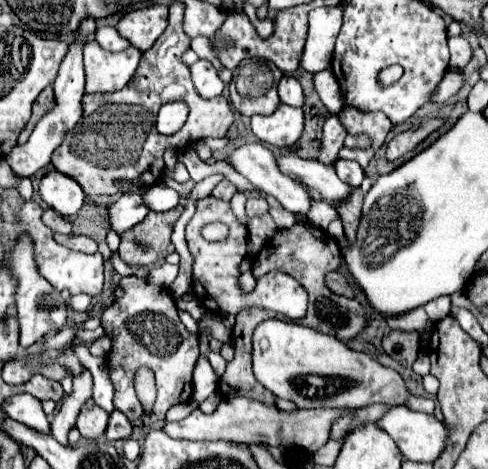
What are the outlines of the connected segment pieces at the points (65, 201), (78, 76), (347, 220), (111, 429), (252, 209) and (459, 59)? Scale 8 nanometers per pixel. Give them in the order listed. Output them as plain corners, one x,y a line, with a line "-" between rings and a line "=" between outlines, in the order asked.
50,171
40,181
40,197
60,215
74,215
84,205
82,187
60,171
=
84,17
80,21
80,27
76,31
76,37
74,41
70,43
68,47
68,53
64,57
64,61
60,63
60,71
58,71
58,77
54,81
54,107
38,121
38,125
34,127
30,139
24,143
24,145
16,145
10,149
10,153
6,155
6,161
8,165
14,169
16,175
24,175
24,177
30,177
34,175
38,169
46,167
50,163
50,157
52,153
60,147
60,143
64,141
66,133
74,129
74,125
82,119
84,111
82,111
82,97
84,97
84,65
82,65
82,49
84,49
84,39
88,35
92,35
96,31
96,19
92,17
=
356,189
356,195
344,207
340,207
340,217
344,223
344,233
350,239
350,243
356,243
356,229
360,223
360,213
362,213
362,191
=
112,411
108,429
106,429
106,439
108,441
118,441
118,439
128,439
132,433
132,425
128,417
122,411
=
250,197
246,201
246,215
248,215
248,219
258,217
258,215
264,215
264,213
268,213
266,199
262,199
262,197
=
450,37
448,47
450,47
450,65
464,69
464,65
472,57
472,49
470,49
468,41
464,37

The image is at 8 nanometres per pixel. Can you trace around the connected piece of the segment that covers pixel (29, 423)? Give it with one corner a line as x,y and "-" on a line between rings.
14,395
12,399
8,399
8,403
4,403
4,411
8,411
8,417
24,423
26,427
32,427
38,433
50,435
50,421
42,409
42,401
36,399
34,395

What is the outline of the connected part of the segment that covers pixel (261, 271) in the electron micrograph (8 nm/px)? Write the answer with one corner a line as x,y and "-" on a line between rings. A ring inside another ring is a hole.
296,223
290,229
282,229
280,233
276,233
272,239
264,243
262,251
254,259
252,271
256,279
270,271
282,271
292,275
296,281
300,281
300,285
310,295
308,313
300,323
320,333
332,335
342,343
350,343
364,331
368,321
366,321
366,309
362,303
358,303
356,299
348,299
344,295
336,295
328,289
326,273
338,271
340,267
342,267
342,251
336,239
318,227
312,227
308,223

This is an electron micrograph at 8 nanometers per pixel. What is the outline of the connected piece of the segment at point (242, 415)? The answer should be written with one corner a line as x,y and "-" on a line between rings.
232,397
222,399
218,409
210,415
202,413
200,409
192,411
186,419
176,423
166,423
164,433
172,439
192,439
192,441
216,441
216,439
228,439
238,443
266,443
274,447
284,447
288,443
296,443
304,447
308,453
314,453
328,441
330,425
350,409
298,409
294,413
268,407
260,401
248,399
248,397

